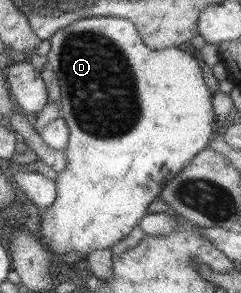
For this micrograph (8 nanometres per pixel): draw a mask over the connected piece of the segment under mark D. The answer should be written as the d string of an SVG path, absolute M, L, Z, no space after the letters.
M88 17L78 19L74 23L68 23L66 27L54 31L47 38L49 51L47 52L47 64L54 72L58 80L60 90L60 105L58 116L62 117L69 129L67 147L63 150L66 157L64 170L56 174L55 202L44 212L40 212L40 232L44 244L50 248L50 254L55 261L62 261L57 256L62 254L78 254L86 258L88 252L110 248L130 233L135 225L141 225L147 216L147 206L160 194L164 181L172 179L190 159L205 148L206 141L212 133L212 122L218 121L212 113L210 90L207 88L205 78L202 75L200 66L196 63L193 55L190 55L176 46L164 50L151 50L143 44L141 37L133 23L127 19L114 19L114 17Z

